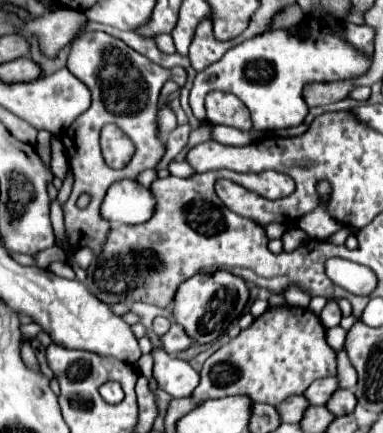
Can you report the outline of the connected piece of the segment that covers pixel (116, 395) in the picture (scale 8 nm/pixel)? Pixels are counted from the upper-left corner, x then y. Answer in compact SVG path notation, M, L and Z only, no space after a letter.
M105 383L101 387L101 397L107 403L119 403L123 399L123 389L119 387L119 383Z

